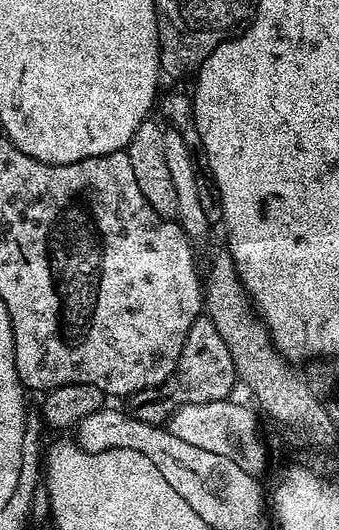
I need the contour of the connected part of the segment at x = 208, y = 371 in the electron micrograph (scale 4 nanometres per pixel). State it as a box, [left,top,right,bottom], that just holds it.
[131,316,238,424]

